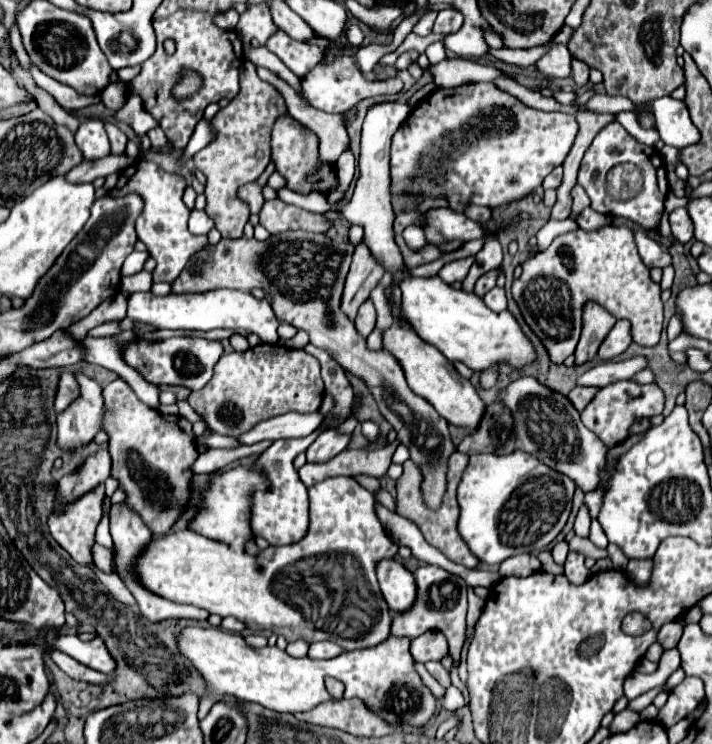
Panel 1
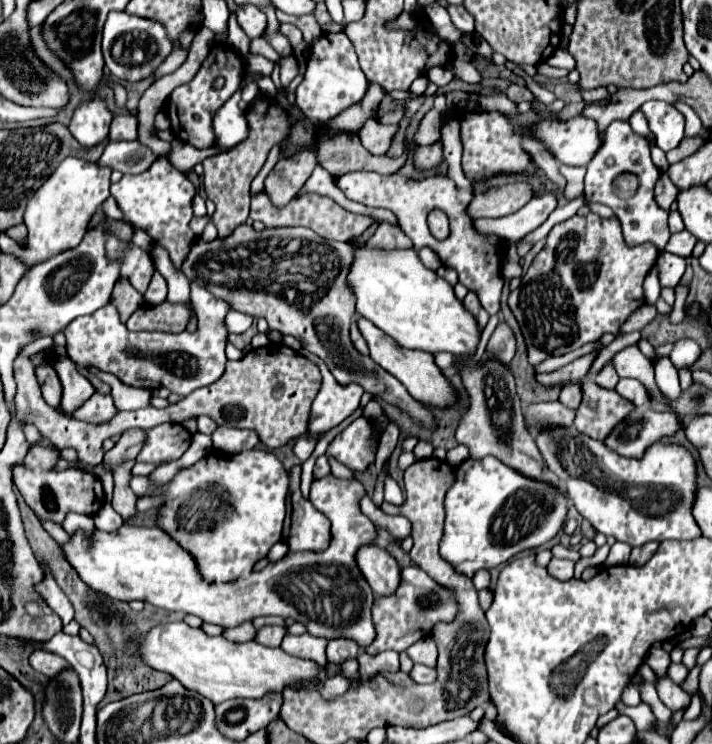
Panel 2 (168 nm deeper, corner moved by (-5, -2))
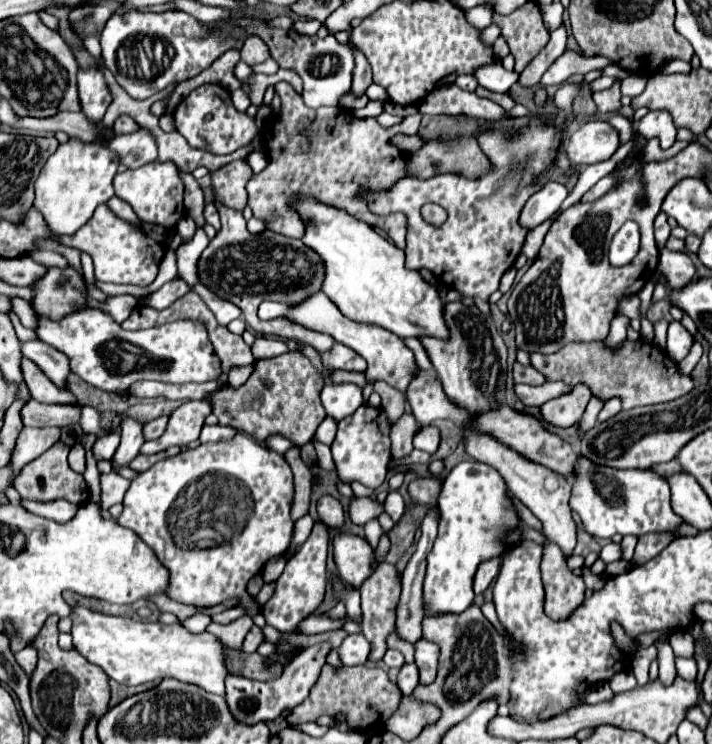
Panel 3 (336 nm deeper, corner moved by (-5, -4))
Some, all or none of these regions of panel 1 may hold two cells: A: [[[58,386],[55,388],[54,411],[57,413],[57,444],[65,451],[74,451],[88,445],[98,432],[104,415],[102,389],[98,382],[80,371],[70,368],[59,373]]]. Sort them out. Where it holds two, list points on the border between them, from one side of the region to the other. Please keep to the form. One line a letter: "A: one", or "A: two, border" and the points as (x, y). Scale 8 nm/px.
A: two, border (74, 370), (73, 378), (77, 383), (78, 392), (66, 407), (57, 414)

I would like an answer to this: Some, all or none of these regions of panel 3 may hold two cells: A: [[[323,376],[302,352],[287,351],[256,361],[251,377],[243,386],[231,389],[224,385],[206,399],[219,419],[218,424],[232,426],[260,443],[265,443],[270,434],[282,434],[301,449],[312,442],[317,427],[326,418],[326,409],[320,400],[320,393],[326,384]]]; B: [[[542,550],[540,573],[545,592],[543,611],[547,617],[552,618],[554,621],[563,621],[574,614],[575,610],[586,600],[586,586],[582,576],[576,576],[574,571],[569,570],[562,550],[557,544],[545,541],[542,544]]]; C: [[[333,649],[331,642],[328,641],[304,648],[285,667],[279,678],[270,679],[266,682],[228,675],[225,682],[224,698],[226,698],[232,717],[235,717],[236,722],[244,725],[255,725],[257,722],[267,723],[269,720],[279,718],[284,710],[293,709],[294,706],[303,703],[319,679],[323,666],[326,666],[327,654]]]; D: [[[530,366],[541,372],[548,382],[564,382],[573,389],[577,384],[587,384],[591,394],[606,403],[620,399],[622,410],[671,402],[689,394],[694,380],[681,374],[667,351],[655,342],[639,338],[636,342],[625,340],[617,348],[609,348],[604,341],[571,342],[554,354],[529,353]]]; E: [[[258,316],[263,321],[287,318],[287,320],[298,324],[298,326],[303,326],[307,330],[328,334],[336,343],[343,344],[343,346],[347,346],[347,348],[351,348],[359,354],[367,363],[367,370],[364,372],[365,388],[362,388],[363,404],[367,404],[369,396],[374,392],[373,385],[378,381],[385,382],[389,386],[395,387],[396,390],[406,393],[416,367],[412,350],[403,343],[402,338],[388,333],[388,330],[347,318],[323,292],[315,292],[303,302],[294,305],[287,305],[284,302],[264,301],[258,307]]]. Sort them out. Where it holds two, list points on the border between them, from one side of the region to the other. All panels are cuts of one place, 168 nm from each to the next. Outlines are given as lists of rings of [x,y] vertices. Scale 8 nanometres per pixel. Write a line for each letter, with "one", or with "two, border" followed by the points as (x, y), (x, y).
A: one
B: one
C: one
D: one
E: one

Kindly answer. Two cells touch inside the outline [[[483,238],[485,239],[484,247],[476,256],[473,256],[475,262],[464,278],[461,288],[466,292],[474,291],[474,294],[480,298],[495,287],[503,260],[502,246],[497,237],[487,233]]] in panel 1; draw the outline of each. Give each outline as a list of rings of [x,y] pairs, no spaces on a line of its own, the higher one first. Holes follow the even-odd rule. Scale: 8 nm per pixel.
[[[487,233],[484,235],[484,247],[473,256],[475,262],[472,264],[468,275],[464,278],[462,290],[473,292],[475,282],[479,276],[486,274],[488,271],[500,269],[503,260],[502,246],[495,235]]]
[[[494,269],[486,272],[486,274],[482,274],[482,276],[479,276],[474,285],[474,294],[483,298],[486,292],[489,292],[491,288],[494,288],[498,279],[499,271],[500,269]]]

